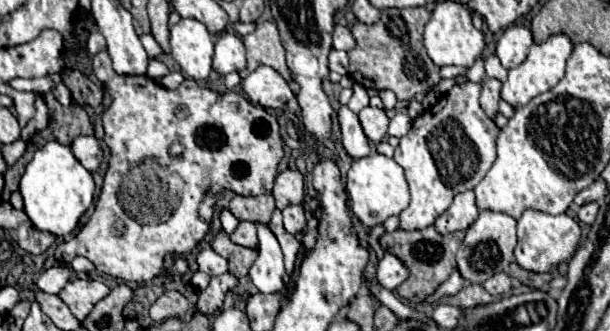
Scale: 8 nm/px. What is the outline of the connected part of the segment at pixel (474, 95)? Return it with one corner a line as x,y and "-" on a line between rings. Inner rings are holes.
482,83
454,85
438,103
414,119
412,129
400,139
394,161
406,171
412,201
400,213
400,227
406,231
424,229
452,205
456,193
474,189
496,159
498,127
480,107

